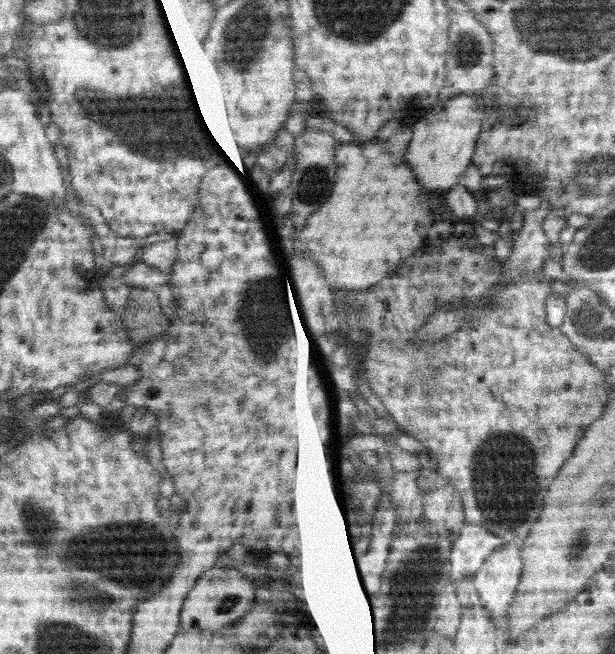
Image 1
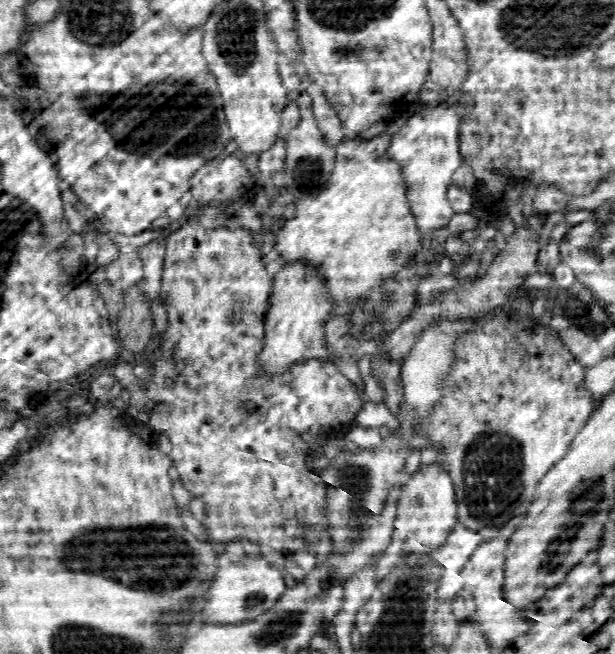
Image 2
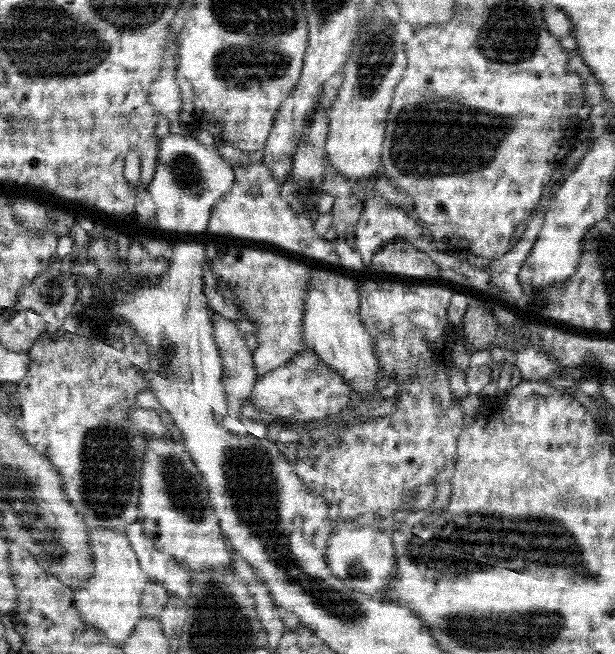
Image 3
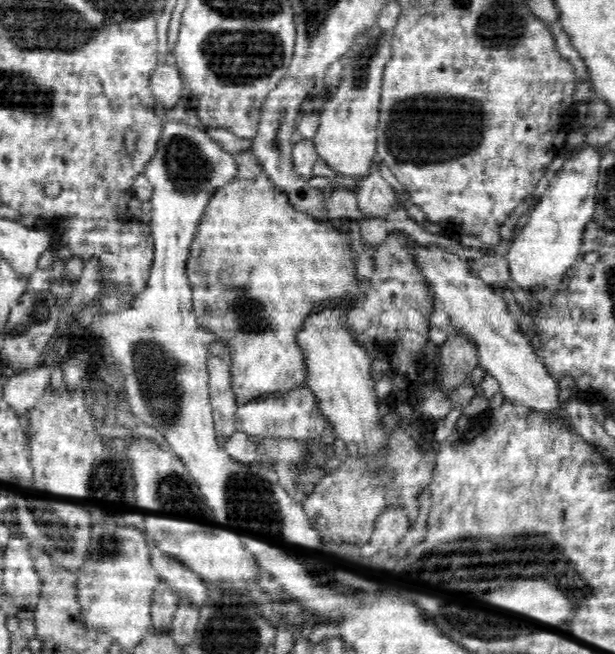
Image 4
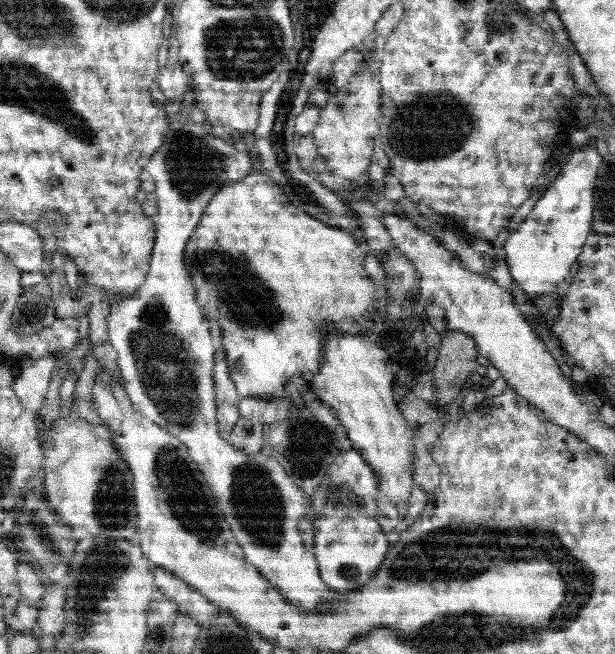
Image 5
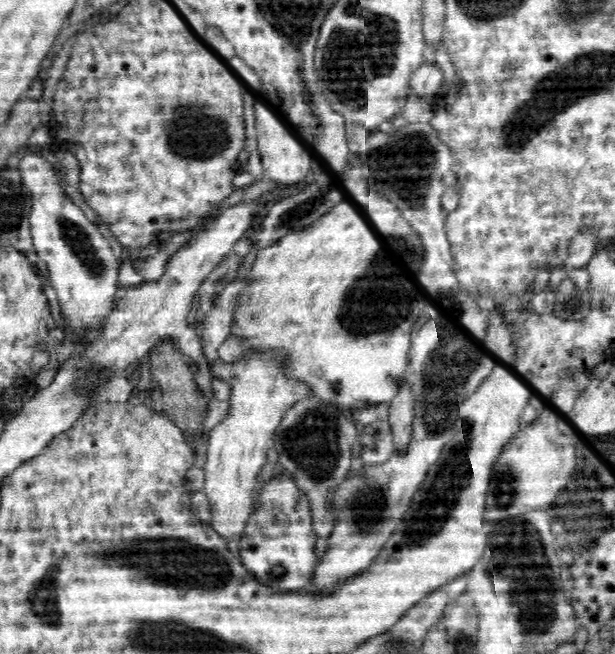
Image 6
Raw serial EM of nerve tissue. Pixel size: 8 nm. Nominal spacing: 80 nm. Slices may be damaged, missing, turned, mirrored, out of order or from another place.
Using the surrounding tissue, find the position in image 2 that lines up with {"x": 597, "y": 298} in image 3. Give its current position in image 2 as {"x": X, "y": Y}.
{"x": 13, "y": 275}

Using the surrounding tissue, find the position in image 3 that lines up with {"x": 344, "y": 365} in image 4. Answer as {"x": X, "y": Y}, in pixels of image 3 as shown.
{"x": 359, "y": 343}

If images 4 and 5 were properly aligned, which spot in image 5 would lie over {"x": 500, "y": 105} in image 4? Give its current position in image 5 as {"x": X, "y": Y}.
{"x": 502, "y": 100}

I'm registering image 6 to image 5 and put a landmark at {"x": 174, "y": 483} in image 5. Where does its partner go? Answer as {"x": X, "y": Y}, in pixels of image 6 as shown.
{"x": 451, "y": 487}

